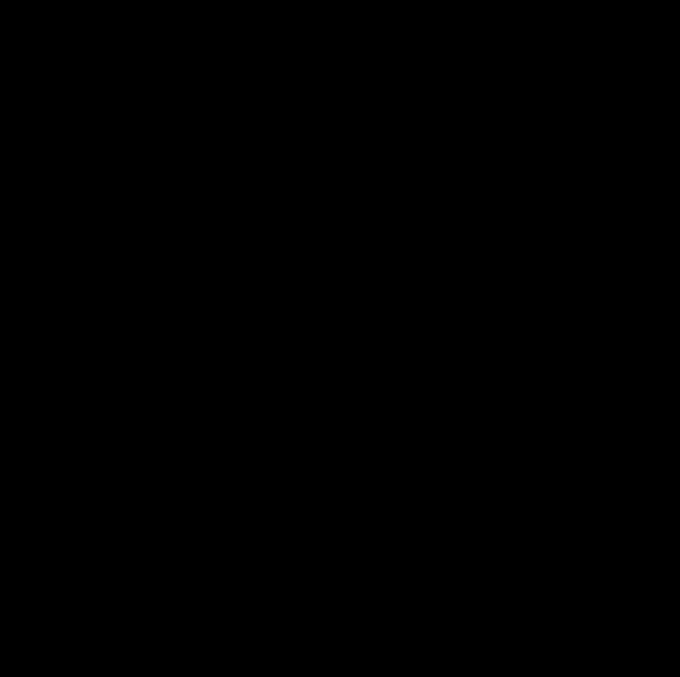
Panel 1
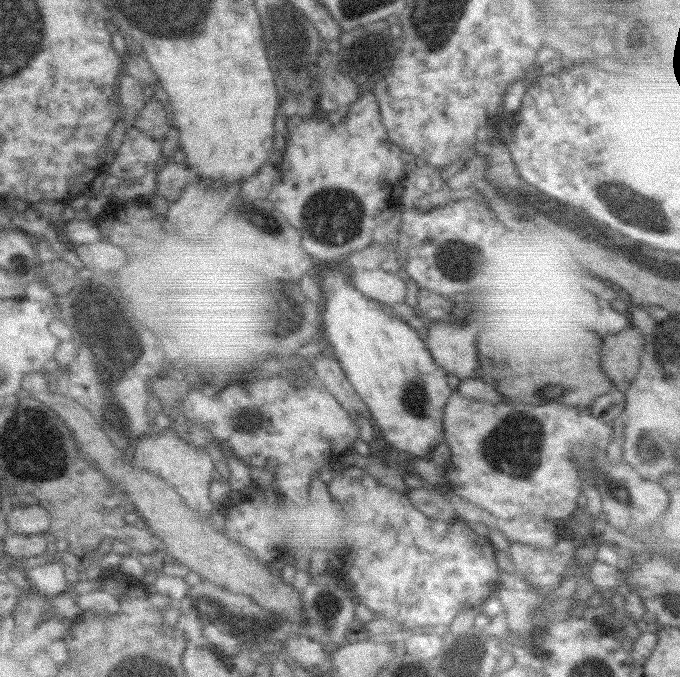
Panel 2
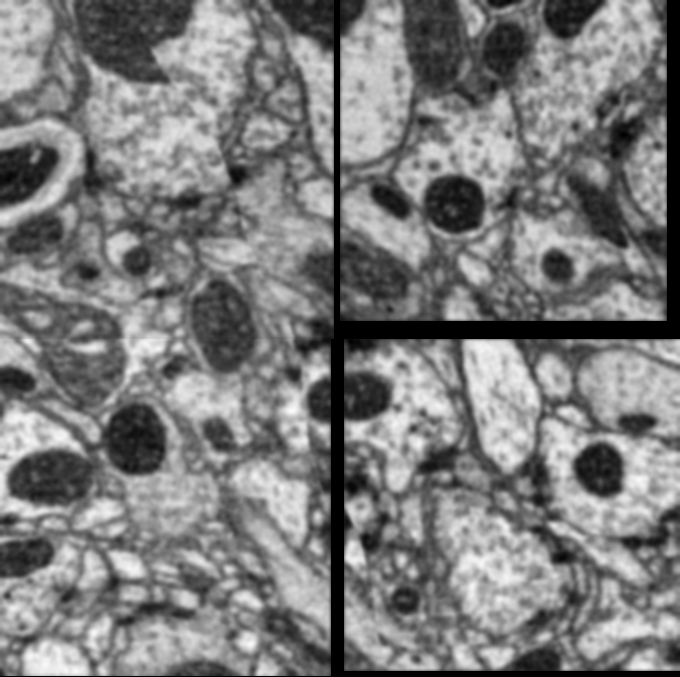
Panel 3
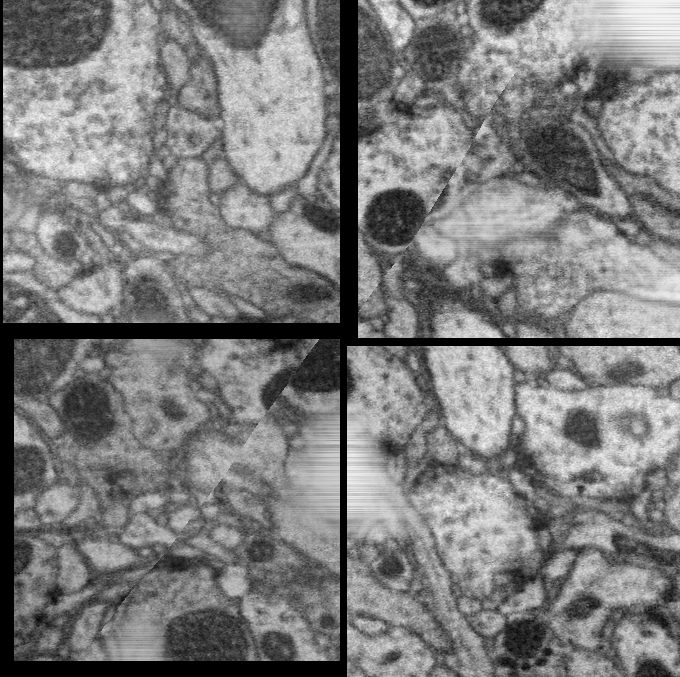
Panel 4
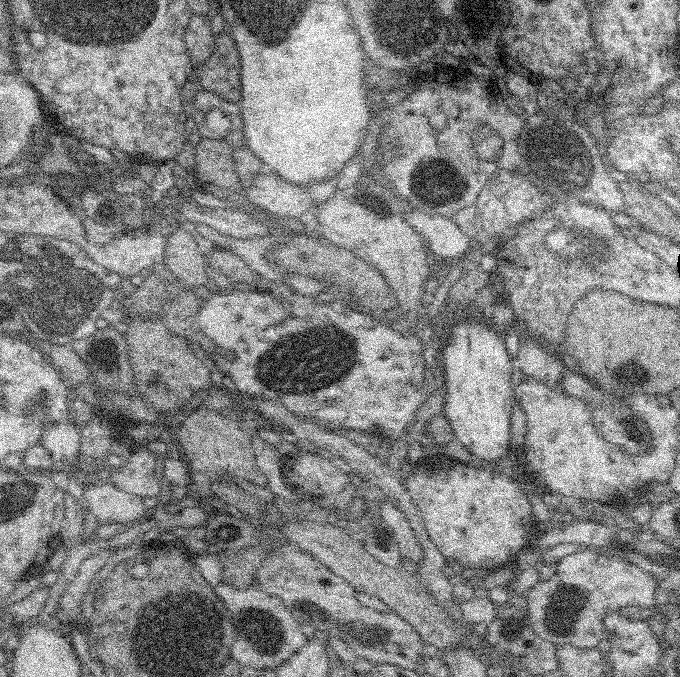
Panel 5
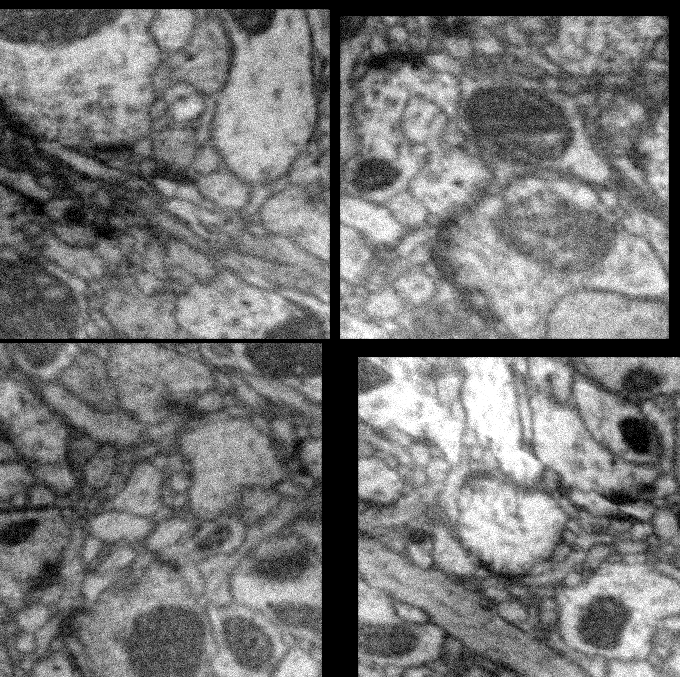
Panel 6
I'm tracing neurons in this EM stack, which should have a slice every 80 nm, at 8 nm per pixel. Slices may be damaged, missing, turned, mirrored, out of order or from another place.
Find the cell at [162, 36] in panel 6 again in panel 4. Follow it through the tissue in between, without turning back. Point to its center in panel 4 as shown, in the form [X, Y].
[174, 59]

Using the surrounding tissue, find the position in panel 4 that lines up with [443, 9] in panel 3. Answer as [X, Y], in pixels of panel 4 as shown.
[362, 18]

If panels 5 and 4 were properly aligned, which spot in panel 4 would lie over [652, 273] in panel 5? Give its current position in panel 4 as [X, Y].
[658, 273]

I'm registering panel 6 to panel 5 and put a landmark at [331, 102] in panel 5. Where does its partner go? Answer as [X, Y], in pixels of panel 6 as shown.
[293, 92]

